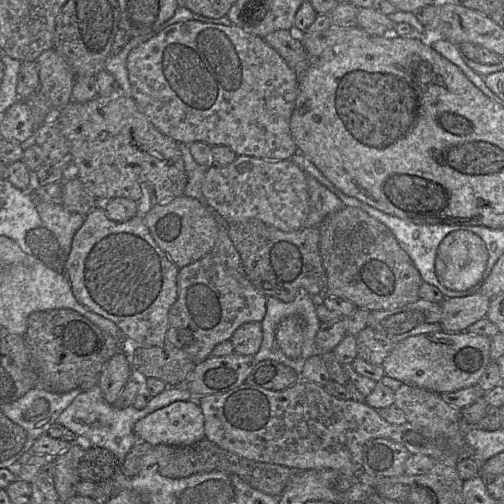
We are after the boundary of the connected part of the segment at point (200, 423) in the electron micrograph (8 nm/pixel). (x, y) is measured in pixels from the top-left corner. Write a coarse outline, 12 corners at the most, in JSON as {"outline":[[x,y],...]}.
{"outline":[[197,400],[175,401],[138,420],[151,445],[187,446],[205,437]]}

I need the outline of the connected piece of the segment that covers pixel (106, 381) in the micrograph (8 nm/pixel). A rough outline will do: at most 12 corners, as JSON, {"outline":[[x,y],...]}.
{"outline":[[126,352],[114,353],[98,375],[113,404],[135,371]]}

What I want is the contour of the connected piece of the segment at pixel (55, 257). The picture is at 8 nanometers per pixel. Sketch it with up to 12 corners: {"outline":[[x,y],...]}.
{"outline":[[43,225],[26,234],[29,252],[43,264],[65,273],[65,255]]}

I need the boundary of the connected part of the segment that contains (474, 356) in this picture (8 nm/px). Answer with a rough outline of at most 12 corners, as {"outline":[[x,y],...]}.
{"outline":[[441,330],[394,344],[381,366],[443,394],[477,385],[490,337]]}

